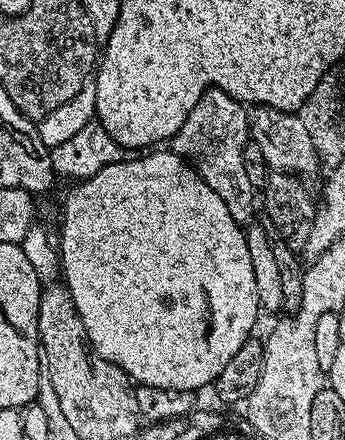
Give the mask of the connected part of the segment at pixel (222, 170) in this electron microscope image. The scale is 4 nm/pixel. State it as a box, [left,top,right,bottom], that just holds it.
[169,88,257,226]

